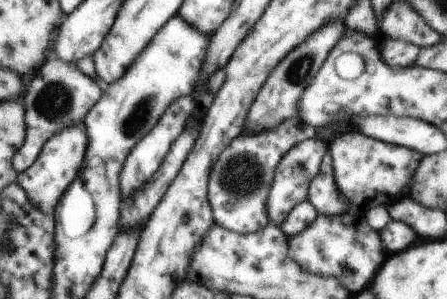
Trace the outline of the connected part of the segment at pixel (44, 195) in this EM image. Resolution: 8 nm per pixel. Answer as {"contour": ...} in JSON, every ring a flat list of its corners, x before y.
{"contour":[[83,123,70,125,53,134,44,144,36,160,24,172,17,173,16,183,26,193,27,199,44,214,54,214,55,208,82,168,88,148,88,137]]}

